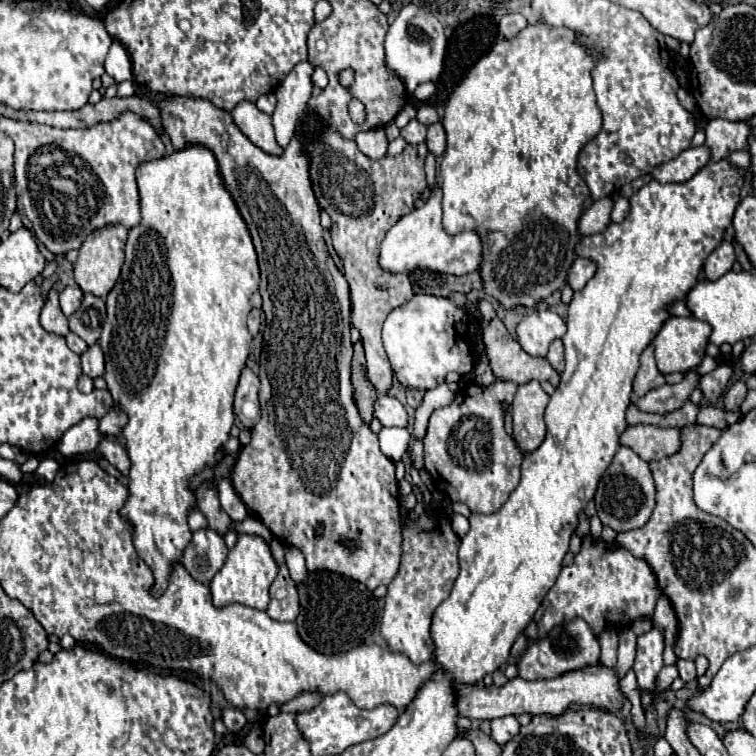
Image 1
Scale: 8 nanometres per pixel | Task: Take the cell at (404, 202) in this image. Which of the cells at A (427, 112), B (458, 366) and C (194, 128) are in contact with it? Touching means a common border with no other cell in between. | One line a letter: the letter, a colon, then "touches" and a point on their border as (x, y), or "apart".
A: apart
B: touches (381, 333)
C: touches (308, 168)

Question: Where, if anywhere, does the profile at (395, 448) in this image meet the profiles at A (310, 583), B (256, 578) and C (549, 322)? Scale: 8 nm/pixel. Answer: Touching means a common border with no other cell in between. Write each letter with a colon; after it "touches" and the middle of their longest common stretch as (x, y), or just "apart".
A: apart
B: apart
C: apart

